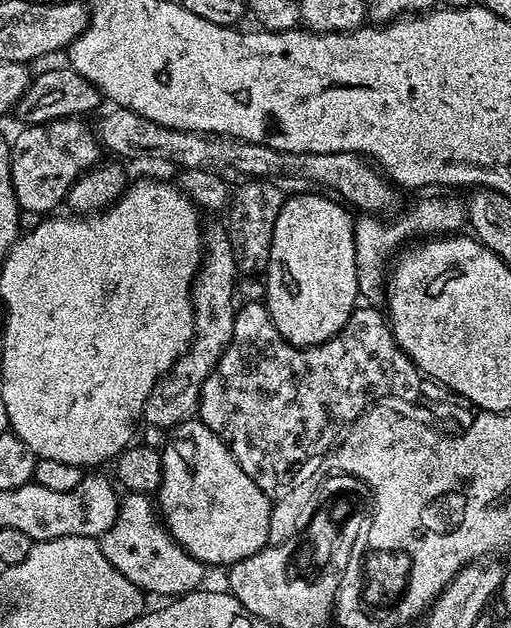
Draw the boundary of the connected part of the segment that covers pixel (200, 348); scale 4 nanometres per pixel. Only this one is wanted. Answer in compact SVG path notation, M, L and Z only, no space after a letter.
M222 224L206 226L203 229L203 259L199 262L199 270L195 272L195 282L191 285L191 306L195 312L191 345L179 354L175 364L159 378L153 391L149 391L143 404L144 422L148 421L159 429L171 429L174 425L182 426L196 416L203 383L215 370L215 365L233 339L237 309L231 306L231 300L236 300L236 297L237 270L227 230Z

